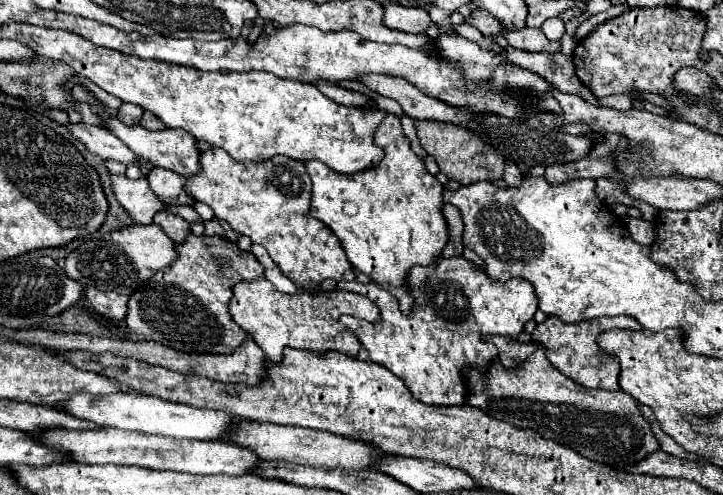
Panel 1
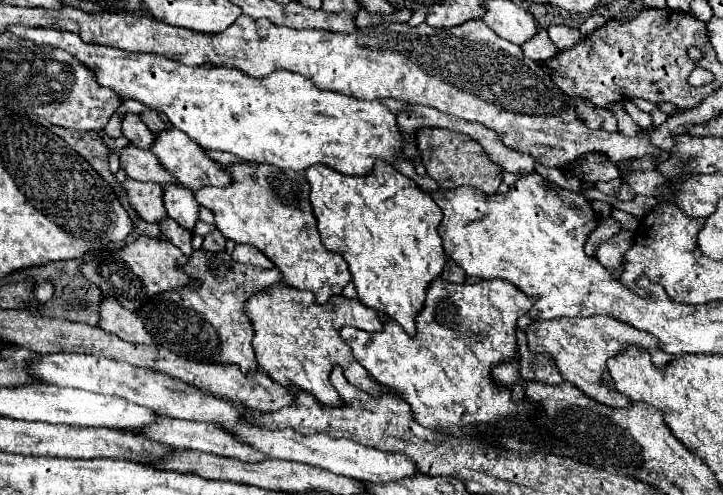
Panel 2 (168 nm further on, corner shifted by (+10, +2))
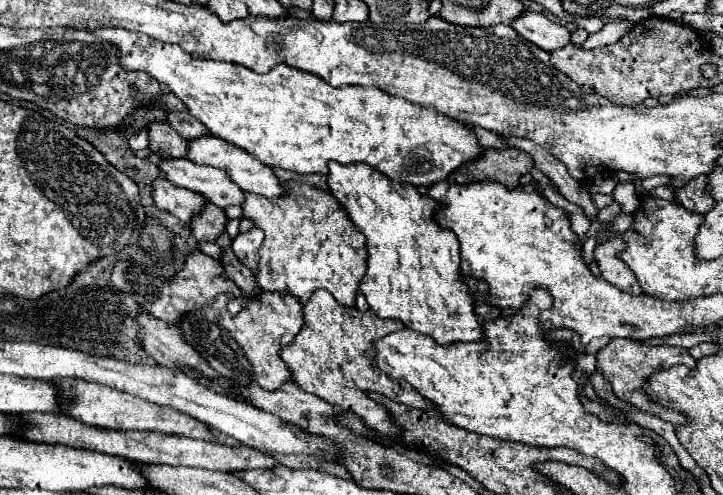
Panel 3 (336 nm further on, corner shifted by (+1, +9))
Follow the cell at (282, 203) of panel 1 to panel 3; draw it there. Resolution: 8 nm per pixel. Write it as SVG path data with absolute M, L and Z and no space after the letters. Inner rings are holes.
M288 181L286 193L276 199L246 193L244 217L252 219L266 235L258 265L258 283L264 291L286 291L302 303L316 289L326 289L342 307L352 307L358 283L366 271L366 241L348 219L334 195L322 189Z

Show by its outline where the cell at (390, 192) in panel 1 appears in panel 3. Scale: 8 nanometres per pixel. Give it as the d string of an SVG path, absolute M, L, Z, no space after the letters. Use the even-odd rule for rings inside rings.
M332 161L328 187L330 187L330 193L338 199L338 203L346 209L352 223L366 237L368 269L366 269L364 279L360 281L360 291L366 297L370 309L376 313L376 317L398 319L408 329L430 335L436 343L482 341L484 331L474 315L470 289L462 281L458 239L454 237L454 233L450 233L448 229L442 229L432 219L434 201L430 201L430 197L426 195L420 195L416 186L410 183L394 182L366 163L354 163L346 167Z

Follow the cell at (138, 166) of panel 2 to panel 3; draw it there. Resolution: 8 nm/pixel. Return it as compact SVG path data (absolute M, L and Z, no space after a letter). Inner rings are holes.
M162 159L160 171L174 185L182 185L210 197L210 201L220 209L244 203L244 191L222 169L196 165L186 159Z

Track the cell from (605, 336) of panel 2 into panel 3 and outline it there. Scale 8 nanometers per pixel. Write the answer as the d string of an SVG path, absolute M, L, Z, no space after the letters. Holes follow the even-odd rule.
M610 339L610 343L604 349L600 349L596 357L598 357L600 371L610 381L614 393L618 397L622 397L626 403L632 403L634 407L638 407L638 409L642 409L646 413L658 415L660 419L670 421L672 425L686 425L688 423L688 417L684 413L680 413L680 411L668 411L668 409L664 409L664 405L660 401L652 399L652 397L648 397L644 393L644 385L646 385L648 377L652 377L660 369L668 369L672 365L684 363L690 369L690 373L694 373L696 361L690 357L688 349L684 349L684 347L666 347L666 345L646 347L640 341L632 341L632 339Z

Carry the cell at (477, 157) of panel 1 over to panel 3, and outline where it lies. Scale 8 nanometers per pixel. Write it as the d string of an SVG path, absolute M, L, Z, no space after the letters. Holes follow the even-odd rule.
M488 149L478 161L462 165L448 177L450 183L472 183L472 181L496 181L506 189L516 189L520 177L534 169L534 161L526 151L520 149Z

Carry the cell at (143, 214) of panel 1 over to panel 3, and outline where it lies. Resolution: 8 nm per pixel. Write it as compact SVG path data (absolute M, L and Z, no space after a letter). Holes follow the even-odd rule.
M160 177L154 183L152 195L154 195L154 203L160 209L176 215L182 223L190 223L192 217L200 215L208 203L208 199L204 195L194 193L184 187L178 187L178 185L172 185L164 177Z

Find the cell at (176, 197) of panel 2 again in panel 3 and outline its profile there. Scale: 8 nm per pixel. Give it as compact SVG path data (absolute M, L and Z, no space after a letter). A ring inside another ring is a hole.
M210 203L210 209L206 209L206 213L202 213L202 217L198 217L198 221L194 221L192 233L198 241L216 241L218 235L222 235L226 231L226 213L218 207L214 207L214 203Z

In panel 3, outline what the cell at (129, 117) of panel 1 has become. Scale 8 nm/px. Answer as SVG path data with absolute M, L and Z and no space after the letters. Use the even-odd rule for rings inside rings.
M152 123L150 149L164 159L182 159L188 153L188 141L182 139L170 123Z

